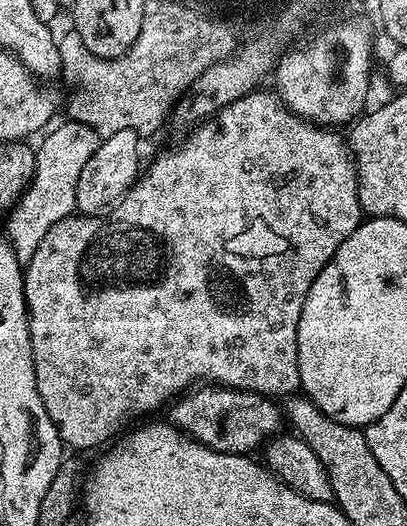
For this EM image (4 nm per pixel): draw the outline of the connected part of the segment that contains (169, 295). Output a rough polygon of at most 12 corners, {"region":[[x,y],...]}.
{"region":[[271,90],[24,267],[65,448],[205,381],[301,390],[360,227]]}

